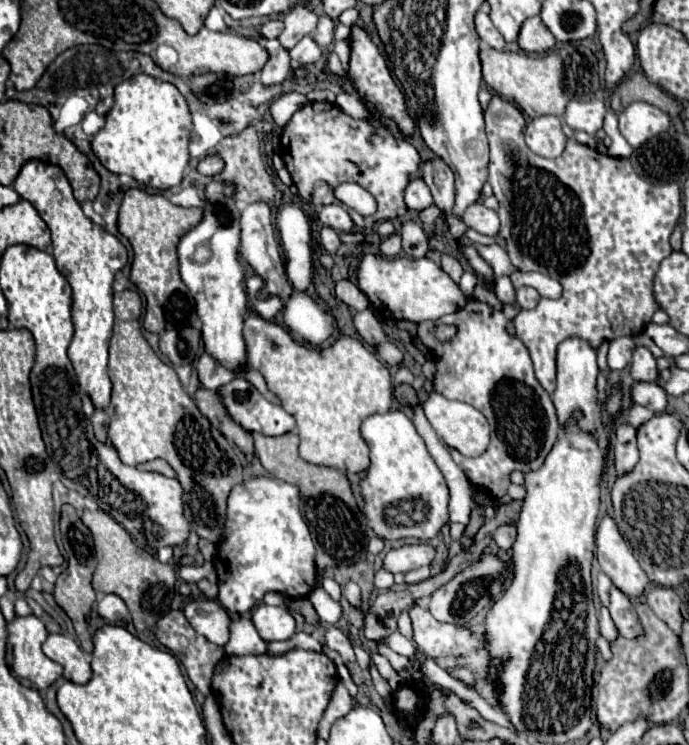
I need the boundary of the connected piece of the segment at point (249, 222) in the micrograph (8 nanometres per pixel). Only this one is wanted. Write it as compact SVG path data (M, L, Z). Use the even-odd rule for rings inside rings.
M253 202L243 210L241 256L263 280L271 276L275 276L275 280L287 278L285 258L281 254L279 242L275 240L271 208L267 202Z

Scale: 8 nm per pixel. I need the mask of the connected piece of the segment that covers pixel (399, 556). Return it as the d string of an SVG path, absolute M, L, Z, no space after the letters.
M417 542L417 544L403 544L399 548L393 548L387 552L383 566L397 574L397 572L409 572L413 568L429 566L435 558L435 548L429 542Z

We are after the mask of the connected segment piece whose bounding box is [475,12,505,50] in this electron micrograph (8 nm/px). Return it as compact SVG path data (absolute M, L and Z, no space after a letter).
M477 12L475 28L477 28L477 34L481 36L481 40L487 42L491 48L495 48L495 50L503 50L505 48L505 40L503 40L501 32L493 26L493 22L491 22L491 18L487 14Z

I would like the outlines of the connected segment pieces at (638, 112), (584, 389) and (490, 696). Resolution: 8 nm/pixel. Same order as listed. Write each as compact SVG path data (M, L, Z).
M633 102L619 114L619 130L631 146L641 146L649 138L665 132L671 126L669 114L649 102Z
M567 338L557 348L557 388L553 392L553 404L557 410L557 418L561 428L567 426L567 422L573 418L575 412L581 412L581 418L577 420L577 426L597 436L597 426L601 422L601 406L597 404L597 352L581 338Z
M413 602L409 606L409 618L413 624L413 640L415 644L423 650L425 656L433 658L437 662L437 666L441 666L443 670L449 670L449 666L469 666L469 670L473 670L475 676L475 690L481 694L481 698L491 704L493 708L501 708L499 706L499 694L501 694L501 684L493 682L493 674L497 674L497 666L501 666L501 658L493 658L485 646L485 632L477 634L467 626L453 626L447 622L437 622L427 608L423 608L421 604Z

